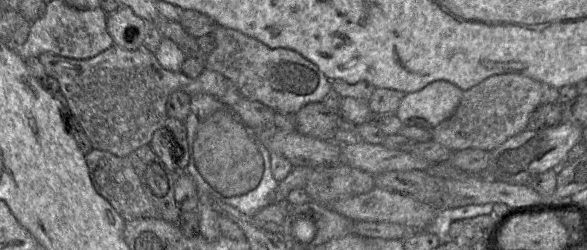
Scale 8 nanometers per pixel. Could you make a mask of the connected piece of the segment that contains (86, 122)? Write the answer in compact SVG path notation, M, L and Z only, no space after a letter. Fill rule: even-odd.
M111 46L96 56L87 59L74 59L56 54L43 53L38 57L47 75L55 78L60 92L66 100L66 124L72 136L74 131L83 132L89 140L91 148L100 149L118 157L124 157L148 145L154 132L164 127L168 116L166 102L174 91L184 91L188 95L207 94L222 104L232 107L241 98L235 84L222 74L205 68L195 77L187 77L184 73L164 69L155 54L144 49L126 50Z

